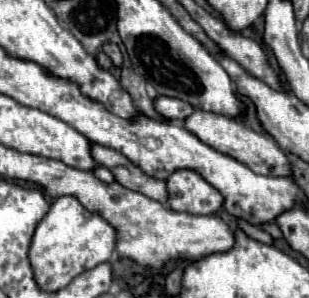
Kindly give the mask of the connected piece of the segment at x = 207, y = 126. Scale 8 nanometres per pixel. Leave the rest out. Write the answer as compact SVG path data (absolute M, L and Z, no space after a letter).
M195 109L195 113L191 113L191 117L185 119L185 129L191 131L193 135L197 135L203 143L211 145L213 149L217 149L221 153L227 153L227 155L235 157L237 161L245 163L255 173L277 175L277 177L289 177L291 175L291 165L287 161L287 155L285 155L285 151L279 149L279 145L274 139L267 133L257 132L245 127L243 123L239 123L235 119Z

